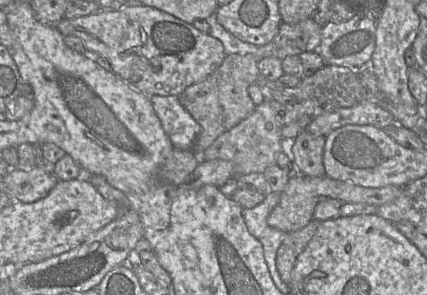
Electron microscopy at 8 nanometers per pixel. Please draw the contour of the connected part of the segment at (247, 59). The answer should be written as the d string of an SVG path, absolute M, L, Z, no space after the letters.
M253 54L226 55L222 64L204 80L186 88L179 96L180 103L201 126L192 151L201 157L202 153L223 133L229 131L250 116L256 105L249 95L249 86L260 77L258 61Z

